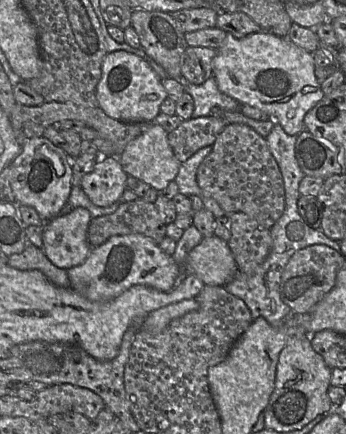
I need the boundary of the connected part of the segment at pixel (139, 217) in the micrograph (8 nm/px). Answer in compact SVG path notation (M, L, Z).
M141 198L121 204L109 215L92 218L87 232L92 248L117 235L142 234L157 244L167 236L165 222L154 203Z

